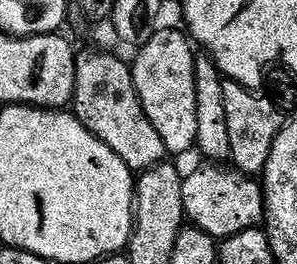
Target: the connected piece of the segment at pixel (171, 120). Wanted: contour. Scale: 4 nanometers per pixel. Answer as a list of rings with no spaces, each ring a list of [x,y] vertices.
[[[158,29],[138,50],[137,59],[132,59],[131,69],[135,88],[139,100],[143,104],[143,112],[147,112],[147,120],[155,124],[155,132],[159,132],[159,140],[163,140],[166,151],[170,155],[185,154],[191,151],[197,144],[197,133],[199,132],[199,116],[195,104],[195,64],[197,58],[193,50],[195,46],[184,33],[177,30]]]

